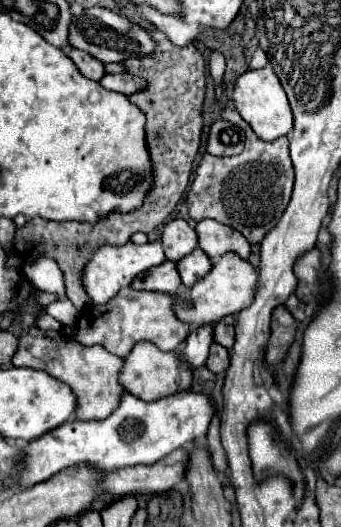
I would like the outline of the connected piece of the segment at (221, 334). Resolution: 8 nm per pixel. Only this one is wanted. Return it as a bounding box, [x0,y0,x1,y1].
[213,316,235,350]

